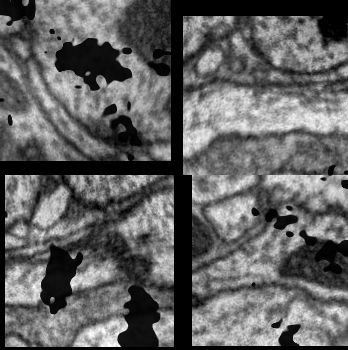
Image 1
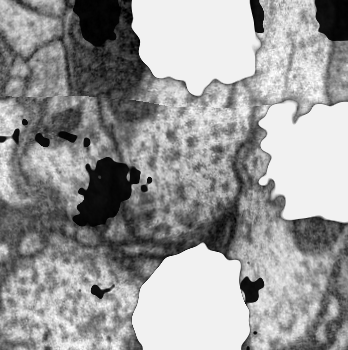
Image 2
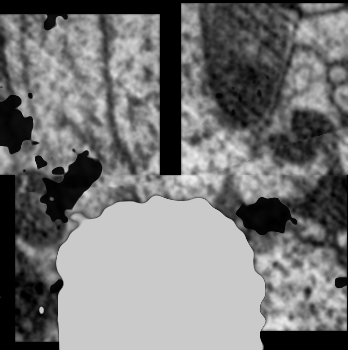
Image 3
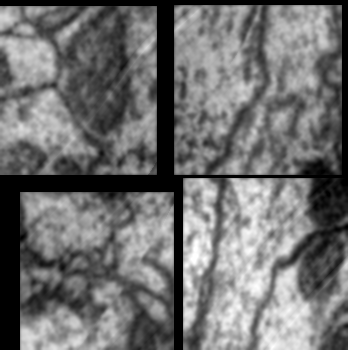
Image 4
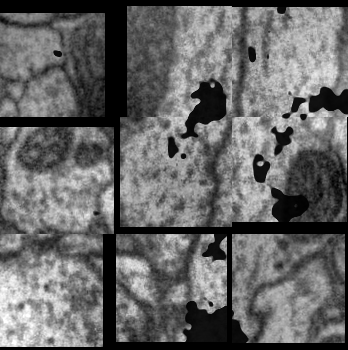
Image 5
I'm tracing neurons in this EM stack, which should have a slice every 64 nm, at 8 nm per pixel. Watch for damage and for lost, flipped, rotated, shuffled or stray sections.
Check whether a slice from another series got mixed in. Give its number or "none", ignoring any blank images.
1

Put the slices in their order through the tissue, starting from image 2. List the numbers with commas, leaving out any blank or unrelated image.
2, 3, 5, 4

